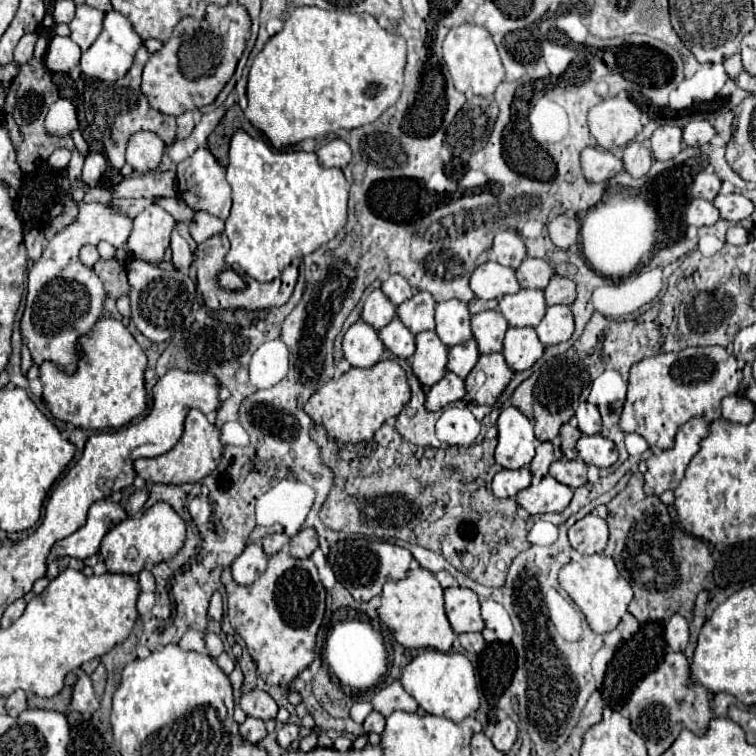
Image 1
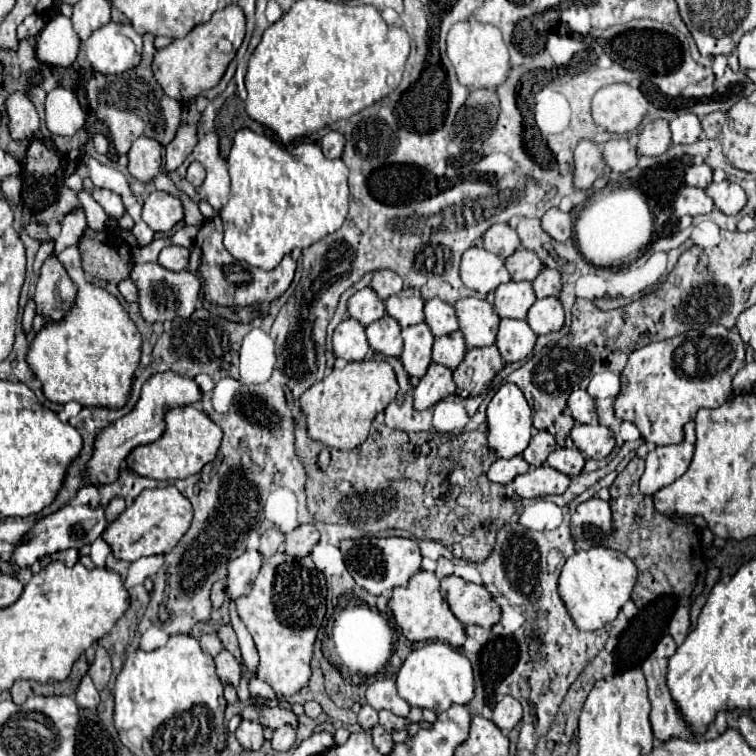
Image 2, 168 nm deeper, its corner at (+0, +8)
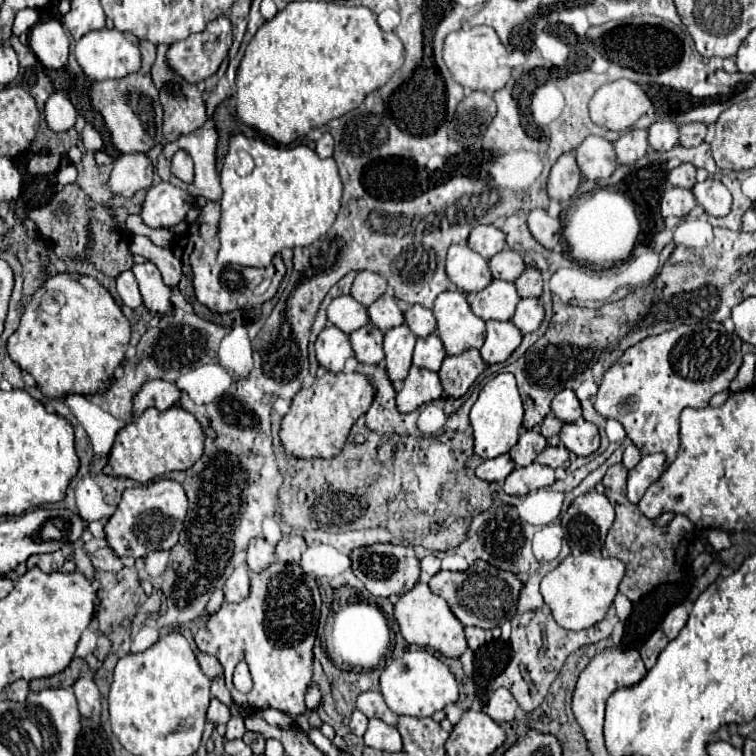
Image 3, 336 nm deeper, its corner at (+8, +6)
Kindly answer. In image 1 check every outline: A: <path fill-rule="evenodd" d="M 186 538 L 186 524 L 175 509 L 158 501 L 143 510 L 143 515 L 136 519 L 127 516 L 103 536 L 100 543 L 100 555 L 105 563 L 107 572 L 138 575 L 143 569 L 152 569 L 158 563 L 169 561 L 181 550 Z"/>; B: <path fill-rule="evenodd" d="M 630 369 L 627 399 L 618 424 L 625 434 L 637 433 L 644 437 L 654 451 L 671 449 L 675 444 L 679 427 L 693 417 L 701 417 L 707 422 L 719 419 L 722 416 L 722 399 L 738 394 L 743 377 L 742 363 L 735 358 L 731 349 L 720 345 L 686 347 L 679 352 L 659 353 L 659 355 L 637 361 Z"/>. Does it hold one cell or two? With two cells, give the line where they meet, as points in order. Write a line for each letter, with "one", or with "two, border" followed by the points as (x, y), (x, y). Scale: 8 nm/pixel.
A: one
B: one

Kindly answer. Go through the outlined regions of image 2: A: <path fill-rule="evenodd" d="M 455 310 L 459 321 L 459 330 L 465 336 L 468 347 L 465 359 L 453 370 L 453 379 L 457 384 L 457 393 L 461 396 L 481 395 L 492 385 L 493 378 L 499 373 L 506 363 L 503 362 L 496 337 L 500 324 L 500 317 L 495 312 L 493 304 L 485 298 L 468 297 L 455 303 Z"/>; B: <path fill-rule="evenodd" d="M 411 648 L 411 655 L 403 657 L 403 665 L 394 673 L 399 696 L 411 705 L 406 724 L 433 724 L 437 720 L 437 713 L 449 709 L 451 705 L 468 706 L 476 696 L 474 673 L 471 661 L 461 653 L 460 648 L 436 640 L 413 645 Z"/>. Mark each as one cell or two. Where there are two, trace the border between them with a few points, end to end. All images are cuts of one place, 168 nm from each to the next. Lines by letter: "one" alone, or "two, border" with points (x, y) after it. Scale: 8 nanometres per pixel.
A: two, border (495, 344), (481, 346), (468, 349)
B: two, border (411, 708), (419, 706), (430, 708), (437, 712)

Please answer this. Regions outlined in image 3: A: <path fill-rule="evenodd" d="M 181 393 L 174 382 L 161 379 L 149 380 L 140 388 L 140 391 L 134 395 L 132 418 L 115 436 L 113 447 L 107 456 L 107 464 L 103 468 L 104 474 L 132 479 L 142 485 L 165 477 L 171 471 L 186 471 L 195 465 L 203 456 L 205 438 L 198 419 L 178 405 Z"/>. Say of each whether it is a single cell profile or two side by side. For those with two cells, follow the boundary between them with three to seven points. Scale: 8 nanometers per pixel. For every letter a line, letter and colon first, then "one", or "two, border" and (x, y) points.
A: two, border (177, 404), (173, 404), (164, 410), (158, 410), (154, 407), (145, 408), (133, 414)

